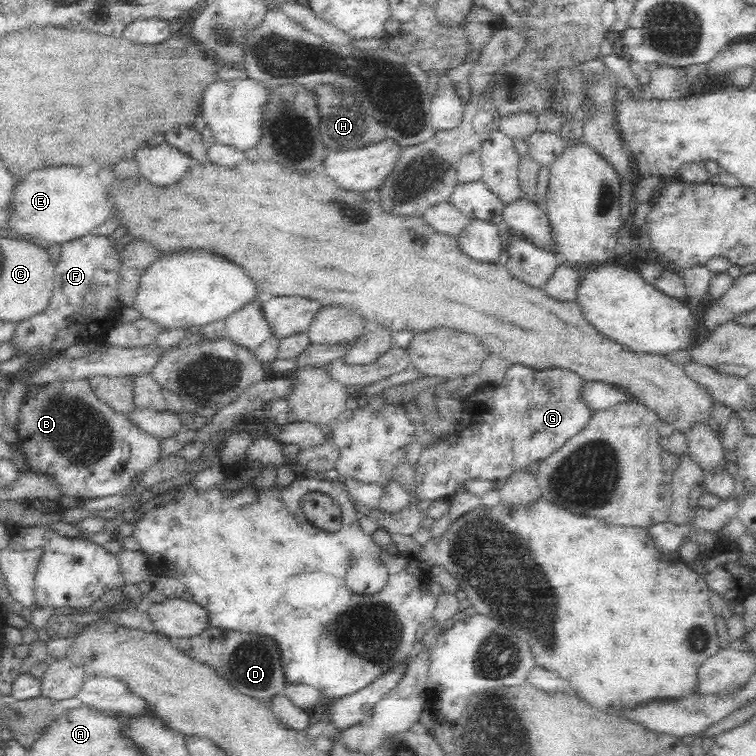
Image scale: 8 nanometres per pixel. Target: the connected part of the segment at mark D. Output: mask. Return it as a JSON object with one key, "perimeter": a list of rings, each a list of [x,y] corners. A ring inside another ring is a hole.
{"perimeter":[[[204,627],[198,634],[174,639],[176,647],[205,662],[238,692],[268,705],[272,698],[282,695],[290,682],[284,667],[284,651],[274,635],[258,631]]]}

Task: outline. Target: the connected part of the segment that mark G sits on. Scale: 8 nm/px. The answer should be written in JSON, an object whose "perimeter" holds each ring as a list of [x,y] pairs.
{"perimeter":[[[514,363],[504,371],[500,384],[481,386],[465,398],[460,398],[460,418],[456,416],[452,420],[452,438],[444,440],[429,431],[430,440],[422,446],[415,466],[414,501],[450,501],[458,493],[467,492],[468,484],[474,480],[490,480],[492,483],[498,480],[503,483],[515,473],[524,472],[531,464],[545,462],[588,426],[595,410],[584,397],[587,381],[568,367],[531,367]]]}

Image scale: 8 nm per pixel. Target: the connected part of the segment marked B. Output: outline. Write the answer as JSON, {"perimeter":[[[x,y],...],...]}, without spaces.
{"perimeter":[[[89,378],[60,379],[42,383],[30,394],[26,393],[15,425],[20,454],[26,471],[53,480],[58,495],[72,496],[78,501],[106,499],[122,495],[136,474],[155,466],[160,450],[159,438],[141,430],[126,413],[114,409],[94,393]]]}

